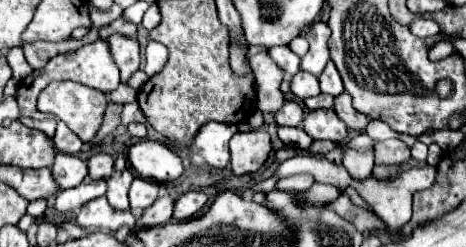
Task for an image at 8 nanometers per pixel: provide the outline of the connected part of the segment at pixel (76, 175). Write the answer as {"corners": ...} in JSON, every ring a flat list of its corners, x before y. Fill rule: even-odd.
{"corners":[[62,152,56,154,54,164,52,164,50,170,52,170,52,176,54,176,54,180,56,180,56,184,60,188,74,188,88,174,86,162,82,158,70,156,70,154,62,154]]}

